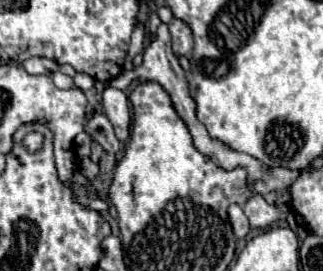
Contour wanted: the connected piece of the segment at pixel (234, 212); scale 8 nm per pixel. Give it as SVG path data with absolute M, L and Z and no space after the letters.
M231 204L229 206L229 222L233 226L235 238L245 238L247 236L247 232L249 232L249 220L243 214L243 210L241 210L239 204Z

